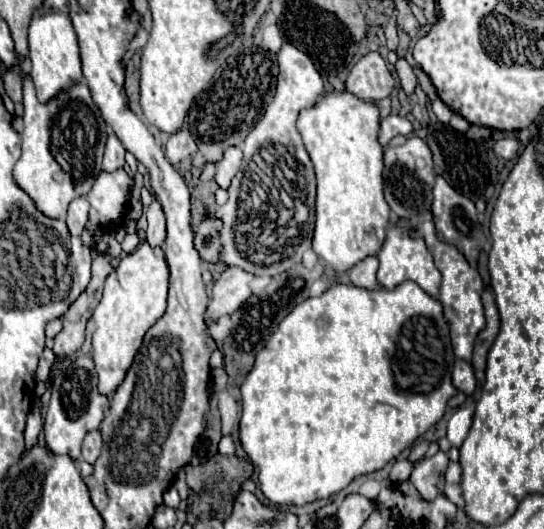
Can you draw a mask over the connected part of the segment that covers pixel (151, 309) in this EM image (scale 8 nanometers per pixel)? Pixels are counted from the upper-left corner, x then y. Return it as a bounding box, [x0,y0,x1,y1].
[93,234,169,394]

